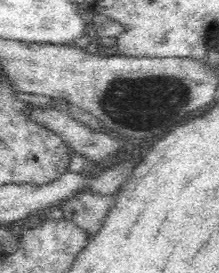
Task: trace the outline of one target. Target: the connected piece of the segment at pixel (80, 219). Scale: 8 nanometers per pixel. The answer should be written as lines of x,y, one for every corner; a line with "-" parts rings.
85,190
64,201
63,218
72,220
78,227
88,232
88,240
95,235
104,224
108,212
114,204
115,194
108,196

